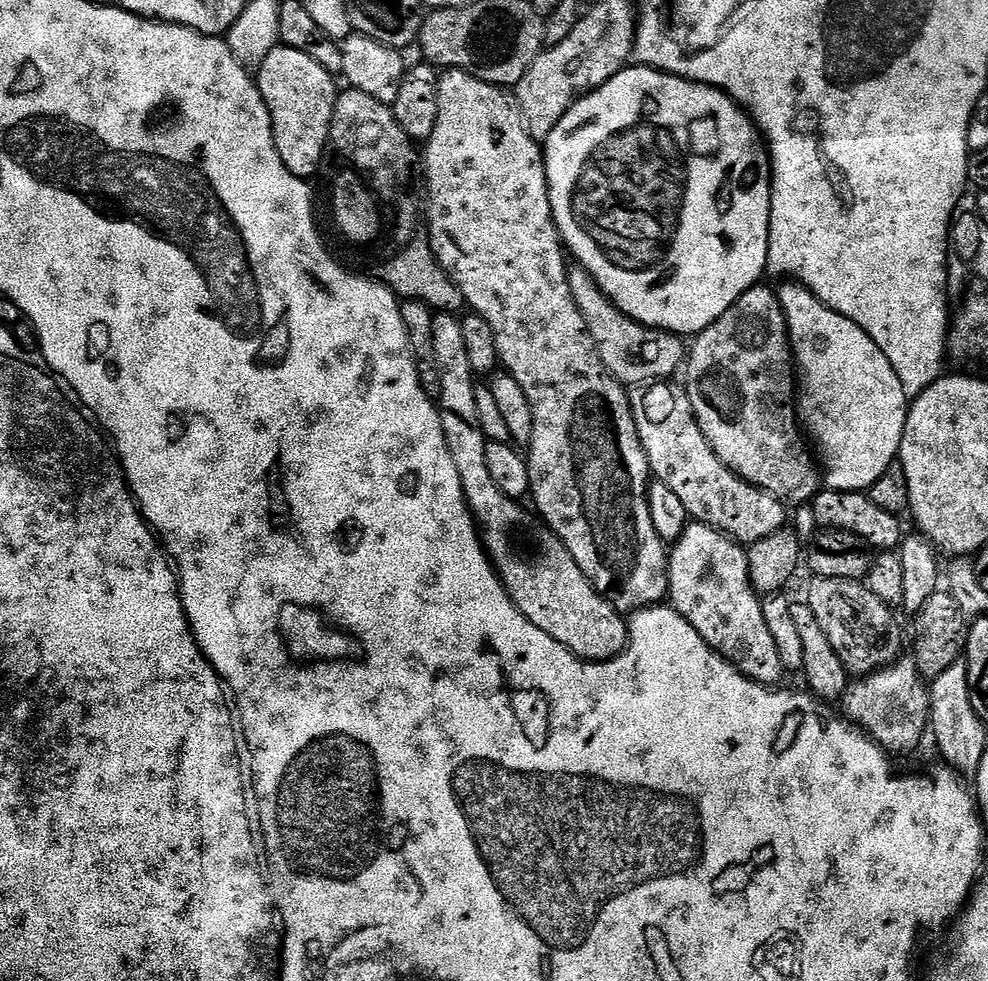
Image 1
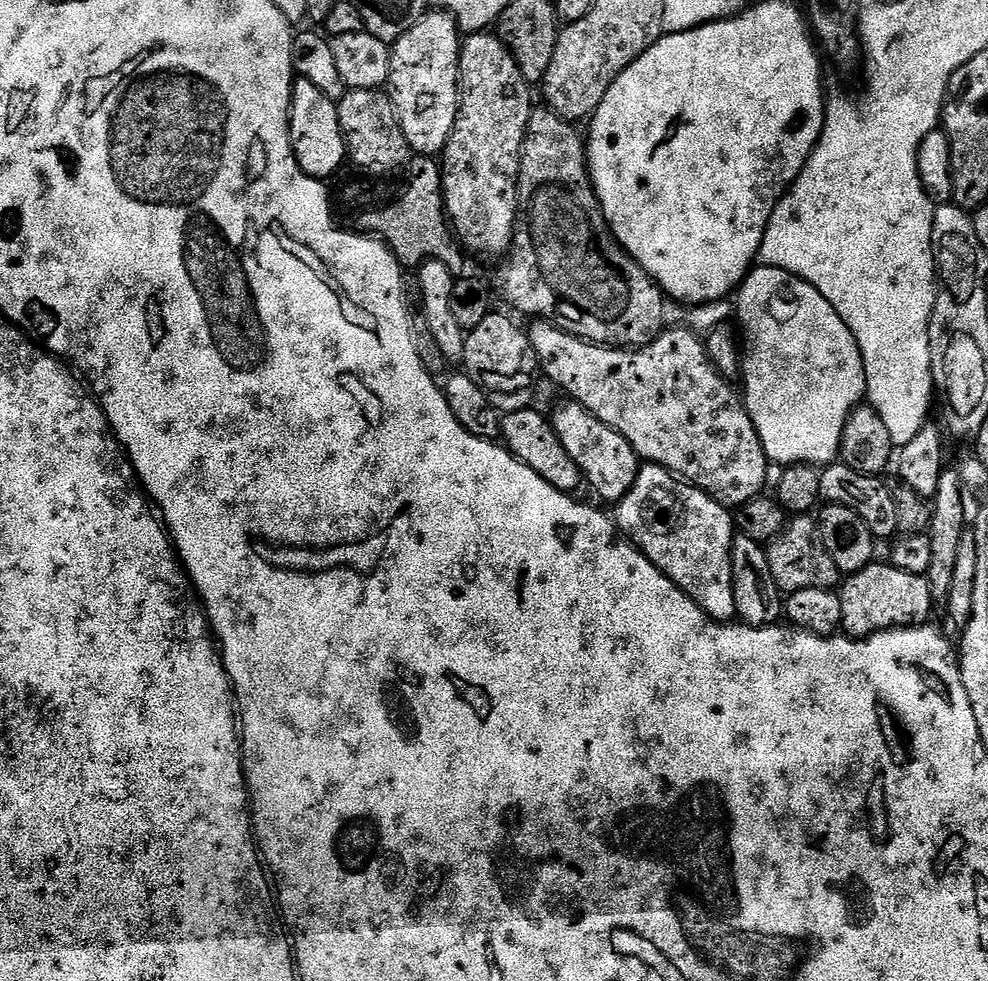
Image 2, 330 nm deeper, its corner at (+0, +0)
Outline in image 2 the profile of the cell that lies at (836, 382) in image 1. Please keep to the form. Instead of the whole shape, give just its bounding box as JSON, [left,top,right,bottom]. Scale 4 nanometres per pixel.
[734,266,868,466]

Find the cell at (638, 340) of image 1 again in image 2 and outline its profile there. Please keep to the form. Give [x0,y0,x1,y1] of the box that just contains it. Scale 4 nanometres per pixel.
[495,106,666,348]

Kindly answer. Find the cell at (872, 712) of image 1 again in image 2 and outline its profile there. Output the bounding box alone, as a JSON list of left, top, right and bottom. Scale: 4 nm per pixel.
[839,562,934,638]

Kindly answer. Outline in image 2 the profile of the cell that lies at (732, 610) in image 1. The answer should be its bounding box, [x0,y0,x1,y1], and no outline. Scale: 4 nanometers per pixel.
[614,463,738,622]

